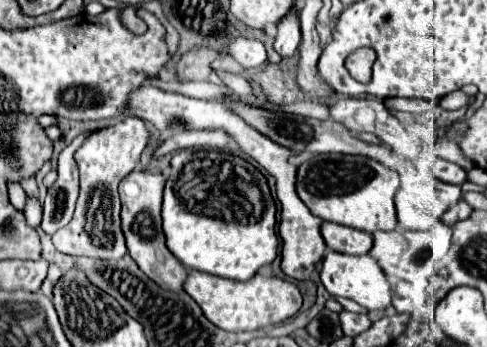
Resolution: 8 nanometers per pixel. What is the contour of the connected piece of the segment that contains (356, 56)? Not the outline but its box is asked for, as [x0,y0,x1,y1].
[346,48,376,82]

